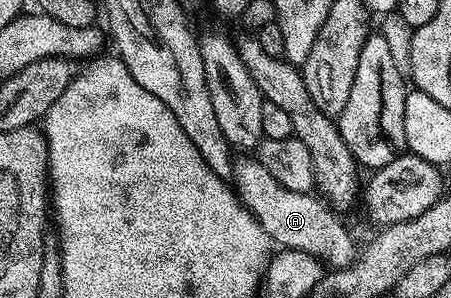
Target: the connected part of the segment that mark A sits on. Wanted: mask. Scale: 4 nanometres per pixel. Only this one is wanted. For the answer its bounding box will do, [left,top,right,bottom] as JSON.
[233,156,357,268]

